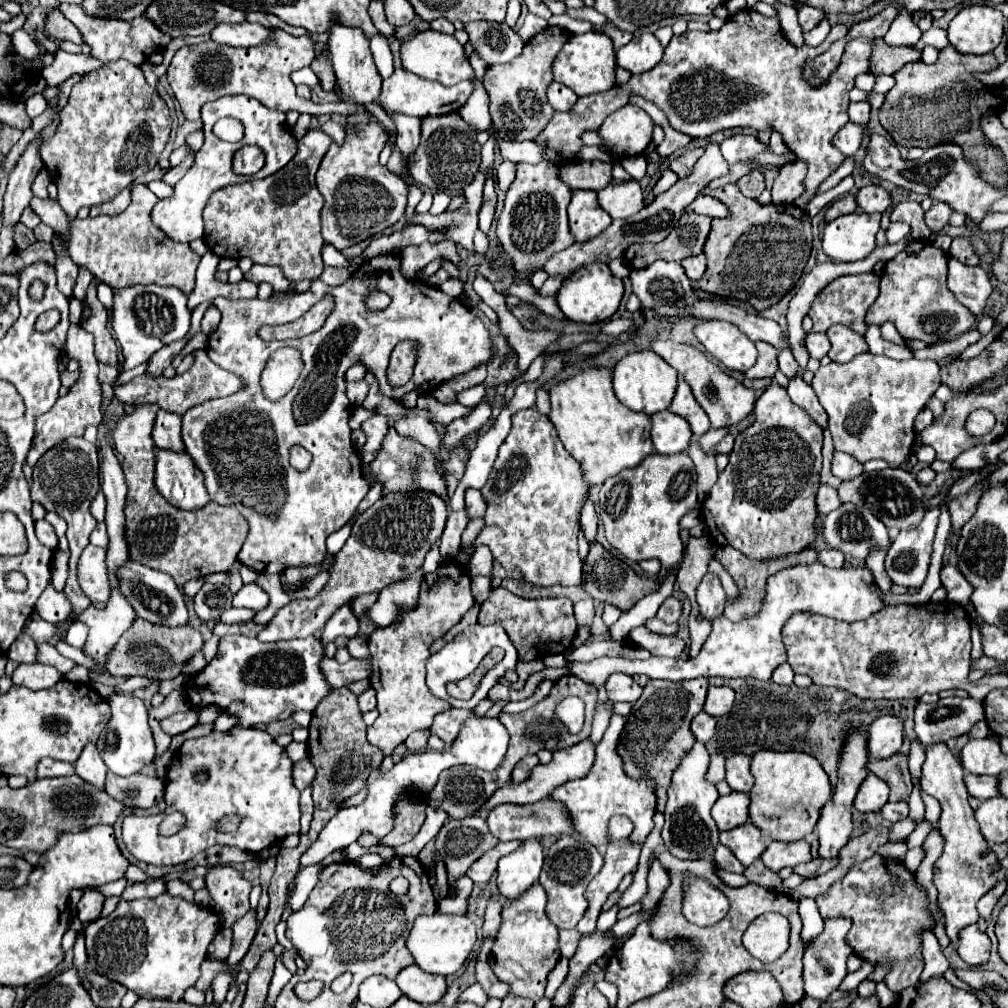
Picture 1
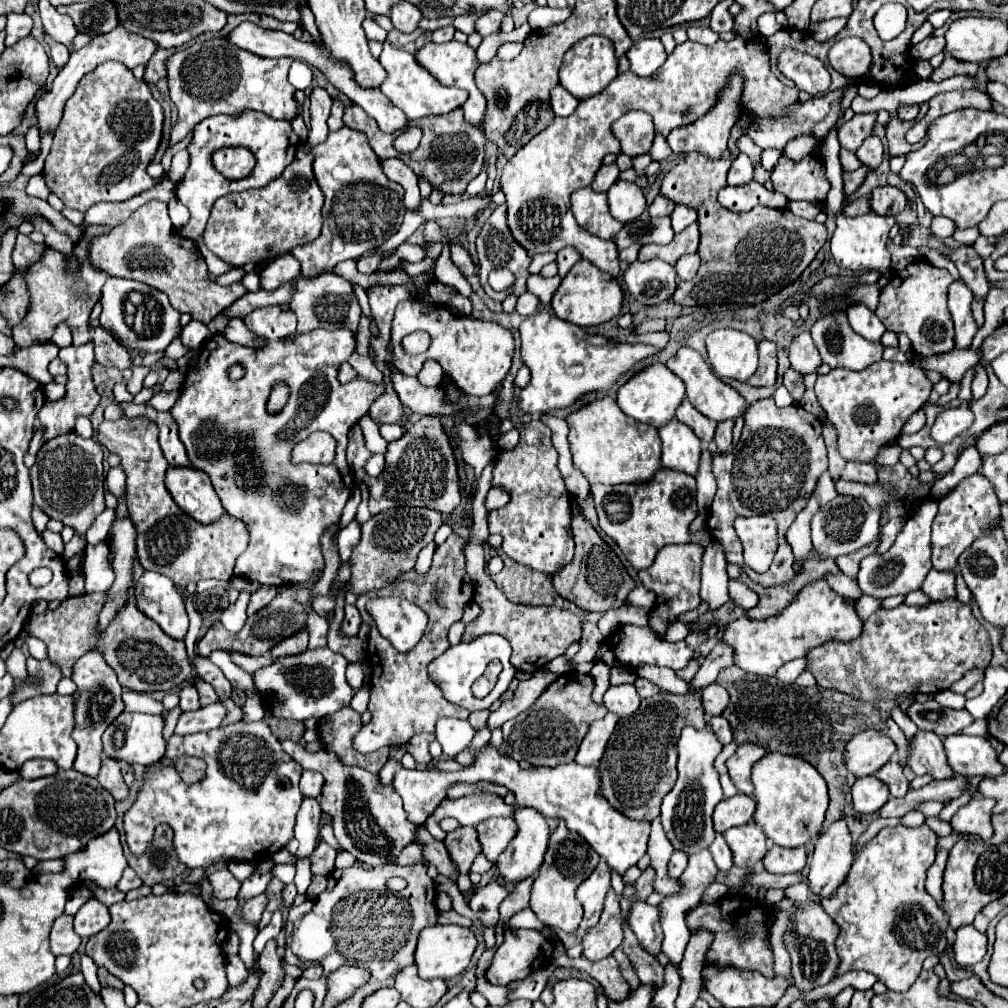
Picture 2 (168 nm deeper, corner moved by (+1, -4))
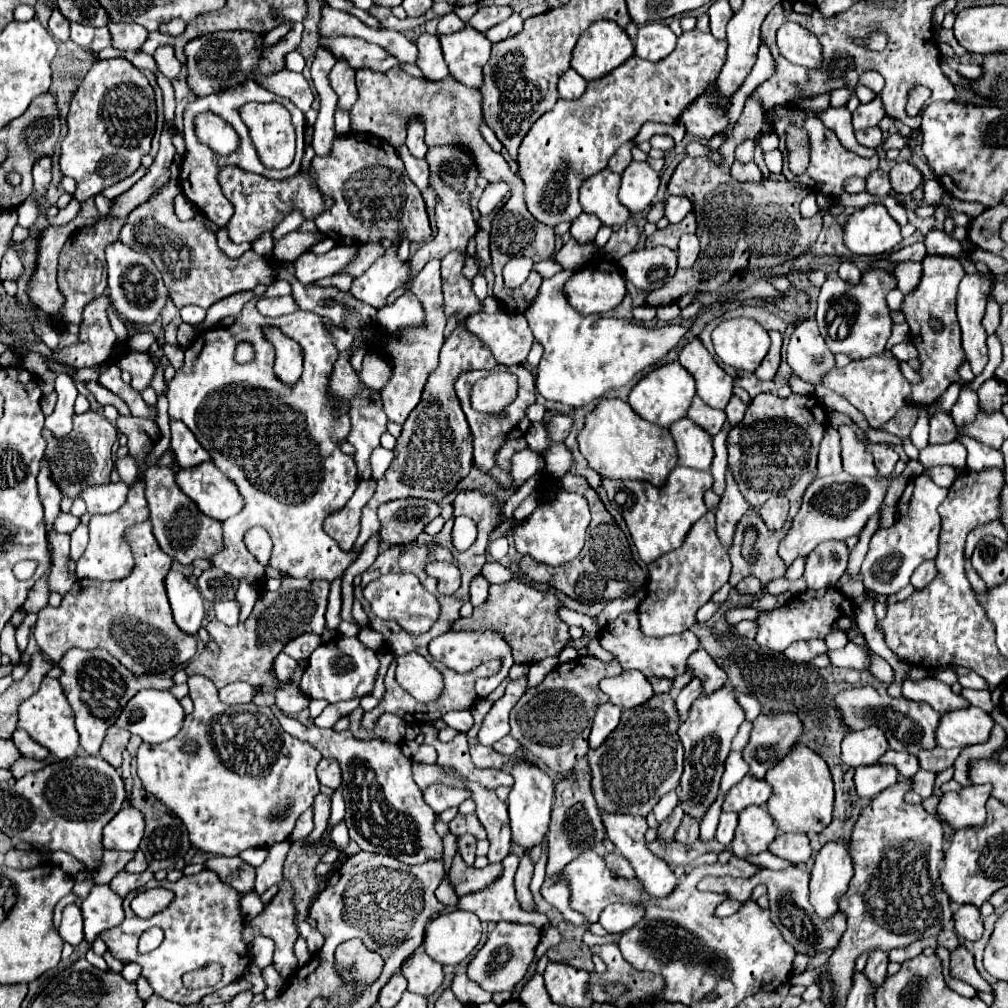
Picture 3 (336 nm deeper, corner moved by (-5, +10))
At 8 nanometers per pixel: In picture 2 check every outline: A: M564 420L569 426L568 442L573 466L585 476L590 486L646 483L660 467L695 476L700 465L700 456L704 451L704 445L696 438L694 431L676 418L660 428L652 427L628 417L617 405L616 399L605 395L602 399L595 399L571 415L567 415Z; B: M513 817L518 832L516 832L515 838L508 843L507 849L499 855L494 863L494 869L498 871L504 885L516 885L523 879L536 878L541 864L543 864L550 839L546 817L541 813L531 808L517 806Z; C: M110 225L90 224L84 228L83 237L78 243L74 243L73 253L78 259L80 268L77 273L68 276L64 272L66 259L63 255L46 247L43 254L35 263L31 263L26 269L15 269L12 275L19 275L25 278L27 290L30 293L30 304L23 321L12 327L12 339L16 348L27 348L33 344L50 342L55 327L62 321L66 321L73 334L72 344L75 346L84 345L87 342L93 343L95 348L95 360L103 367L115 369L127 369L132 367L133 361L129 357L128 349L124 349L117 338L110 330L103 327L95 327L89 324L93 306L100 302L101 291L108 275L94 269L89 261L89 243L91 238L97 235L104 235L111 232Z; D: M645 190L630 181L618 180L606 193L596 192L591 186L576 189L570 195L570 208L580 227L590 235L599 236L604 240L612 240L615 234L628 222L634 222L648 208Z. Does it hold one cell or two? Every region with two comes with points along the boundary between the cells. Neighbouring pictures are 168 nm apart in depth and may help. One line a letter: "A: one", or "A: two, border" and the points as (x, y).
A: two, border (658, 428), (660, 464), (662, 466)
B: one
C: one
D: two, border (606, 193), (608, 210), (623, 224)

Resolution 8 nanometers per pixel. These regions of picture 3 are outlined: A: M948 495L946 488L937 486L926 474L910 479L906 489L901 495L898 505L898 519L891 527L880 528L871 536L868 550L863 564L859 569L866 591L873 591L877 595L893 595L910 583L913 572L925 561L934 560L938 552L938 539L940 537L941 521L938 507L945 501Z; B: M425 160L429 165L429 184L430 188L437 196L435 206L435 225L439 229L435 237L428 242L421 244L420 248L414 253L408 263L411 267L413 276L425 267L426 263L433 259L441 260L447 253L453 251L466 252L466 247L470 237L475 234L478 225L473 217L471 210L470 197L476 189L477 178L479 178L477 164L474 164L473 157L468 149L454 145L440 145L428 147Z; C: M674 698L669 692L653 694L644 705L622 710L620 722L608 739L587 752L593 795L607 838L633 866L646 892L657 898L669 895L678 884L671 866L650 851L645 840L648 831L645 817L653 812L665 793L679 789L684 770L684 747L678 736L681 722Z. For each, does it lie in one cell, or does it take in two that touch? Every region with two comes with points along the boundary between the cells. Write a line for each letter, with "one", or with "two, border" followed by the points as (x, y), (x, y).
A: one
B: one
C: two, border (602, 814), (635, 814), (641, 815), (644, 818)

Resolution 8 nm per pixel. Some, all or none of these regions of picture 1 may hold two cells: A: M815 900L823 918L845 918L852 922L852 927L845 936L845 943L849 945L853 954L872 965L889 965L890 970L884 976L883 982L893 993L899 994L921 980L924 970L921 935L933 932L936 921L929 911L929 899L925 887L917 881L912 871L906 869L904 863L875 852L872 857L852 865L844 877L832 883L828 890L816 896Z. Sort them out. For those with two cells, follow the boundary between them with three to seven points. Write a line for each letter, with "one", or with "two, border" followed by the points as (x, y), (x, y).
A: one

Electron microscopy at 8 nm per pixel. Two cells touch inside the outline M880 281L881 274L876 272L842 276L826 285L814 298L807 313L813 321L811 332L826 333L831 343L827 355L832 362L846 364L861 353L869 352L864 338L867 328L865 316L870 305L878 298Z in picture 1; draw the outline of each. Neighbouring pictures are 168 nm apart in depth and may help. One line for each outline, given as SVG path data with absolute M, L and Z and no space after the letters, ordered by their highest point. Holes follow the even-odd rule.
M864 272L858 275L842 276L832 281L820 290L812 305L808 316L813 321L811 332L824 333L832 325L846 325L859 335L865 334L867 323L866 312L879 295L881 274Z
M832 325L825 333L831 343L827 355L834 363L846 364L861 353L869 352L864 334L859 335L846 325Z

